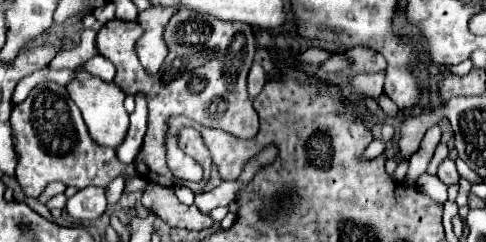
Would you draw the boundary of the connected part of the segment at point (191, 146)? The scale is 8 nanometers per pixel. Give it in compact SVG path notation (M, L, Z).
M183 128L178 133L178 140L179 147L182 150L185 150L185 154L191 156L191 158L195 158L203 168L204 175L203 180L200 183L202 188L203 185L209 181L213 166L209 148L205 148L207 144L203 142L201 134L193 128Z

